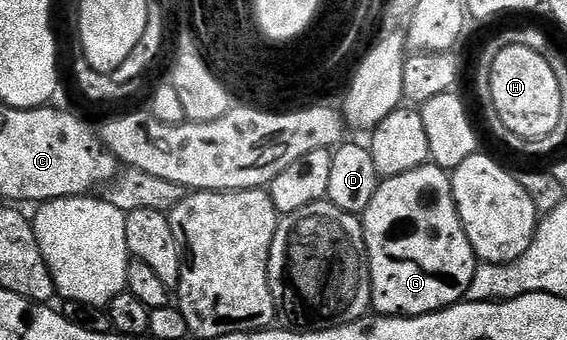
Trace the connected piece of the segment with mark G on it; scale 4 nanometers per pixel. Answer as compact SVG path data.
M427 164L416 168L412 172L404 172L404 176L381 179L376 188L376 196L372 196L372 204L368 204L368 208L360 217L364 228L366 255L370 265L370 305L379 315L392 318L419 318L422 314L435 314L438 310L446 310L450 306L457 306L459 302L465 299L468 288L474 279L474 271L478 269L480 263L475 258L472 244L468 244L468 236L460 224L460 216L456 212L456 200L450 183L450 174L447 171L441 170L436 165Z

